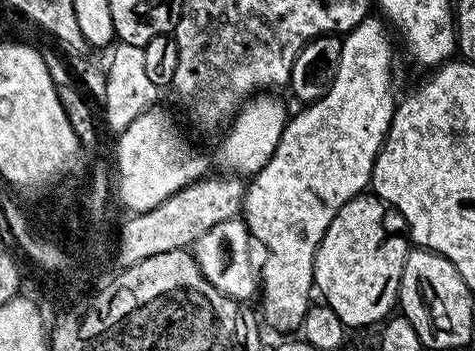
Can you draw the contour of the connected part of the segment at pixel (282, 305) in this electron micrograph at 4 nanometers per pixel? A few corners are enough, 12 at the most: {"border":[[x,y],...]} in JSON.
{"border":[[381,17],[342,38],[241,217],[270,249],[262,314],[297,331],[314,253],[370,186],[396,97]]}

